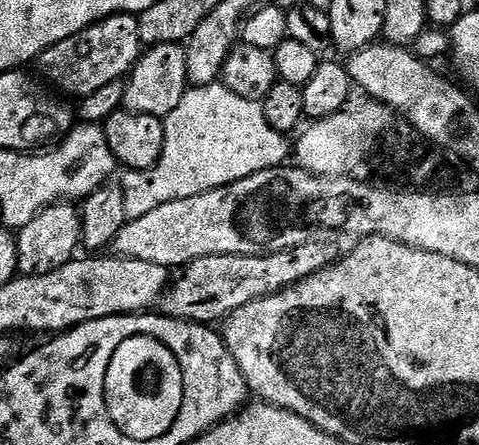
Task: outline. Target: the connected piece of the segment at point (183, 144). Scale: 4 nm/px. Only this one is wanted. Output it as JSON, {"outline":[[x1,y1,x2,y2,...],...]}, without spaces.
{"outline":[[223,88,222,95,202,91,198,96,185,99,172,113,163,118,165,141,158,161,158,171,150,177,150,209,158,209,171,201,187,200,188,197,204,195,218,188,227,187,241,180,253,178,260,172,282,164,292,153,289,136,281,135,269,124,264,106,257,100,244,99,231,90]]}

